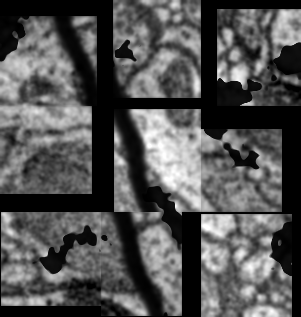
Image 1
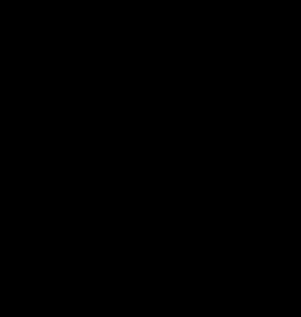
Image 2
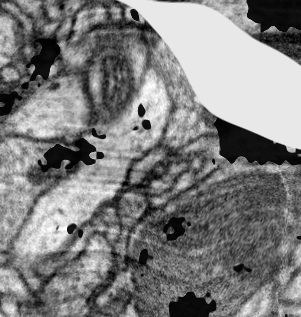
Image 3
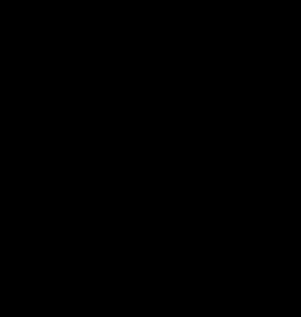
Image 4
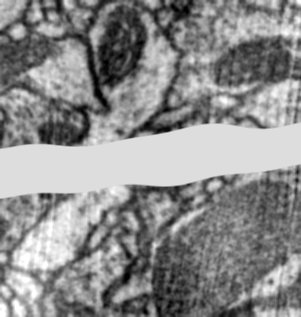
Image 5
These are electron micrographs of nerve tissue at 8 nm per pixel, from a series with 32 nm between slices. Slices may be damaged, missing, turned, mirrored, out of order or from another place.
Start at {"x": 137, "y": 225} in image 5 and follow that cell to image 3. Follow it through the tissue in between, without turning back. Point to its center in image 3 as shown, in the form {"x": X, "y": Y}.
{"x": 108, "y": 214}

